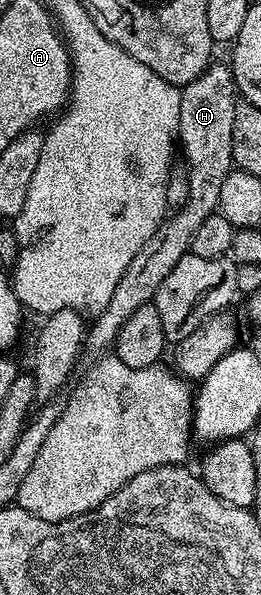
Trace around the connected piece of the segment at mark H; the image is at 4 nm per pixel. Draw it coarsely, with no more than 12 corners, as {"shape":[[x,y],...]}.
{"shape":[[209,65],[181,88],[178,145],[188,198],[146,239],[89,350],[115,346],[122,323],[155,298],[217,212],[234,168],[236,80]]}

